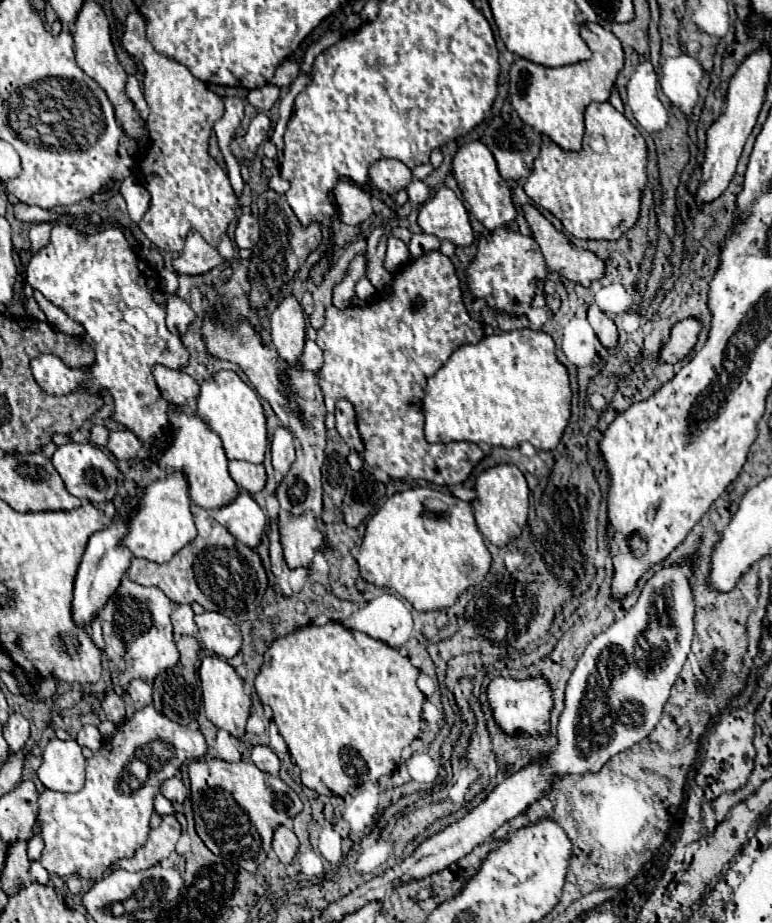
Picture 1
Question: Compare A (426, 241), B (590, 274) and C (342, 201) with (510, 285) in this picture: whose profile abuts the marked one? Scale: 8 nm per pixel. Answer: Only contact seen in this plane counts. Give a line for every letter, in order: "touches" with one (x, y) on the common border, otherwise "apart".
A: apart
B: touches (541, 252)
C: apart

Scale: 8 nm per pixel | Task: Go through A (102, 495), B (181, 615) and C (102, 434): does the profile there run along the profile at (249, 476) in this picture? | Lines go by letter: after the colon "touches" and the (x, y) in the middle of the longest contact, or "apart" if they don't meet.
A: apart
B: apart
C: apart

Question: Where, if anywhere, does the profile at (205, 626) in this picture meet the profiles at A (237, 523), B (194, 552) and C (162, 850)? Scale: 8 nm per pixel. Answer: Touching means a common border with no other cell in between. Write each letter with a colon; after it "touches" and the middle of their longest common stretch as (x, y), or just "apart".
A: apart
B: touches (222, 613)
C: apart

